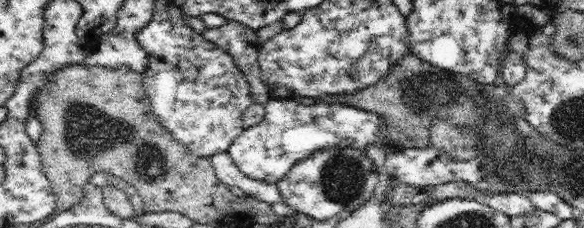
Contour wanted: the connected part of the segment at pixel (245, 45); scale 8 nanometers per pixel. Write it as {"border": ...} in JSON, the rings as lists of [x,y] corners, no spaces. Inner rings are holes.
{"border":[[[232,19],[220,27],[208,28],[202,36],[230,53],[250,84],[253,100],[265,105],[271,95],[261,78],[258,49],[262,42],[256,30]]]}

